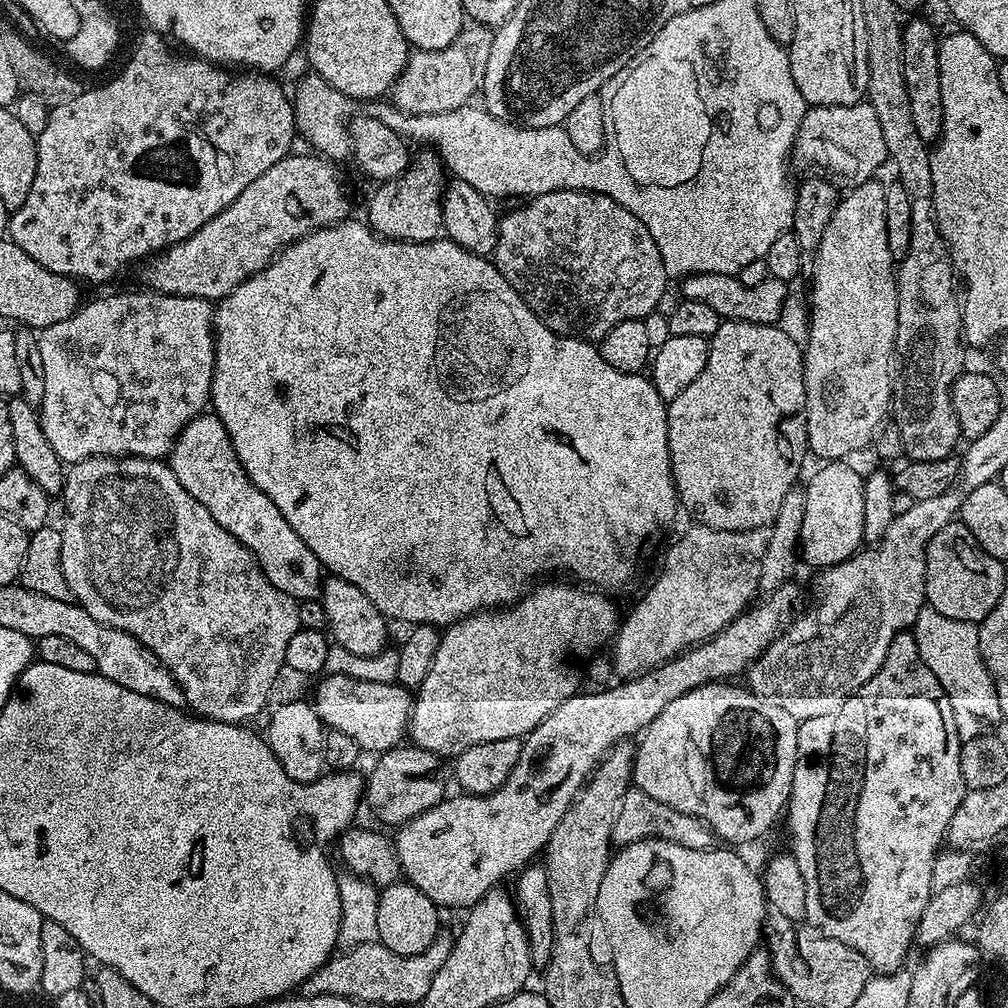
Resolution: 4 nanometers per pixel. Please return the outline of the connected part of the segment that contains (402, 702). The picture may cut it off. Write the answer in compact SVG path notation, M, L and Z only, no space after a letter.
M342 674L325 675L320 682L316 688L314 707L322 724L333 732L341 732L354 738L361 753L388 752L403 741L400 740L403 736L405 739L412 719L414 696L403 684L370 682Z

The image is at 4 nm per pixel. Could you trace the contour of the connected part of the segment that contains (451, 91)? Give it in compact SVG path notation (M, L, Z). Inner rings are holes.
M469 23L460 31L458 38L450 42L442 50L419 50L413 51L408 57L404 69L400 72L395 83L390 89L390 97L398 107L408 116L421 116L422 114L438 114L439 112L449 112L455 108L461 108L473 99L472 95L481 91L486 74L486 61L490 59L490 46L494 32L486 24Z

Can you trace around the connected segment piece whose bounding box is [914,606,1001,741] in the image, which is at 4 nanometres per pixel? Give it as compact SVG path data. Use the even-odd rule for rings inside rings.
M925 606L920 609L916 619L914 635L918 642L918 654L922 654L922 662L930 666L942 690L946 690L950 698L961 741L978 738L995 729L992 727L1001 723L998 694L980 653L979 627L958 618L946 618L946 614L938 614L938 610Z

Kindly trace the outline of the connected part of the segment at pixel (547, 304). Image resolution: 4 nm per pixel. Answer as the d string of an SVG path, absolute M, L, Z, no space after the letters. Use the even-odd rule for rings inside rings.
M558 190L531 197L521 208L499 217L494 263L502 278L530 306L532 313L560 336L599 342L618 322L644 320L660 304L670 285L662 254L650 238L650 230L614 198L601 192Z

